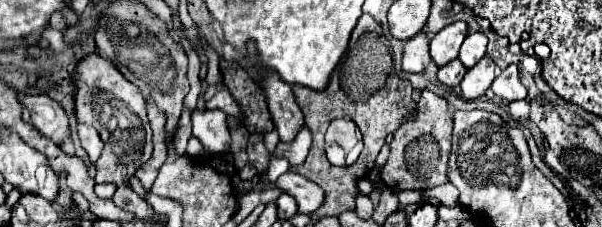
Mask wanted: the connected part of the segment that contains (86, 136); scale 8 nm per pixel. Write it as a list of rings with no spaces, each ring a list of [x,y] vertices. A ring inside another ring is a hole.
[[[77,124],[77,134],[79,134],[79,142],[85,148],[85,152],[89,154],[91,164],[97,162],[97,158],[103,152],[103,142],[97,134],[97,130],[93,126],[85,126],[85,124]]]

